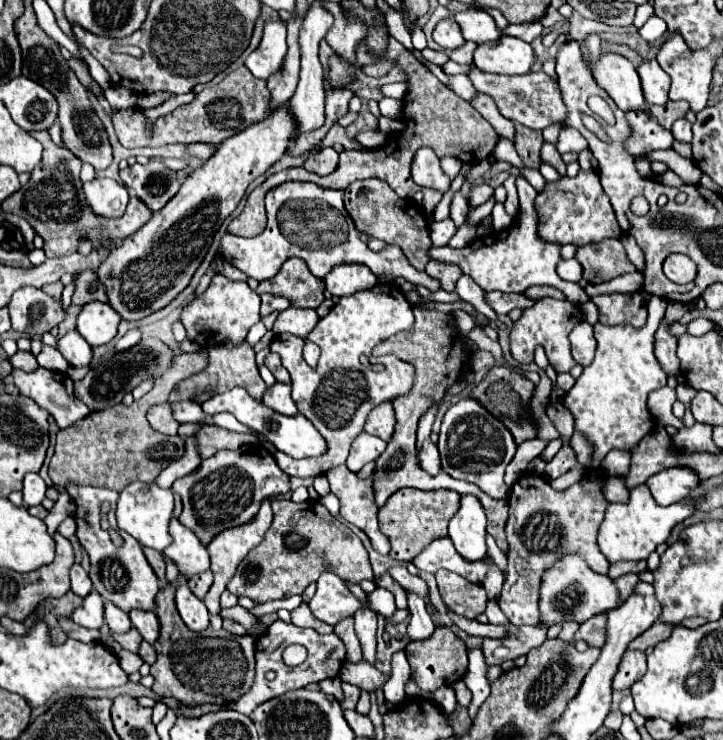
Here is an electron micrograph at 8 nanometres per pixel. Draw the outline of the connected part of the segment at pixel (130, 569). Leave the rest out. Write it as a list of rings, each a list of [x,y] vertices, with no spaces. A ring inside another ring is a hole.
[[[75,483],[65,485],[69,497],[75,501],[77,511],[75,511],[75,523],[77,523],[77,537],[83,545],[83,549],[89,555],[89,579],[93,581],[95,591],[115,603],[123,611],[131,609],[153,609],[155,607],[155,595],[159,591],[159,579],[153,573],[151,565],[147,563],[143,555],[143,547],[127,533],[119,533],[123,537],[123,545],[115,547],[111,541],[111,535],[101,529],[99,525],[99,507],[103,501],[117,501],[117,491],[111,491],[107,487],[83,487]]]

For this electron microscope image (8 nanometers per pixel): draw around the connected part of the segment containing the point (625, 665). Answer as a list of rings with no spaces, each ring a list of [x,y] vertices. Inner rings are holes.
[[[627,651],[621,659],[619,671],[613,679],[613,689],[629,689],[637,679],[643,677],[647,669],[647,655],[643,651]]]

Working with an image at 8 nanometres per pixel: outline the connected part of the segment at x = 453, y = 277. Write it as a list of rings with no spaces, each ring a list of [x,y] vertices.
[[[429,261],[425,273],[433,279],[437,279],[441,283],[441,289],[445,289],[447,293],[453,291],[457,279],[461,277],[461,269],[457,265],[447,265],[447,263],[439,263],[439,261]]]

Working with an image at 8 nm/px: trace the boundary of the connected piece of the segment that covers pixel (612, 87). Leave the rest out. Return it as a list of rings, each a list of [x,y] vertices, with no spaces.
[[[581,43],[581,53],[597,85],[609,93],[609,97],[617,103],[619,109],[623,111],[631,111],[631,109],[647,111],[649,109],[649,105],[643,103],[641,81],[629,59],[613,51],[601,51],[599,59],[591,61],[589,51],[583,43]]]

